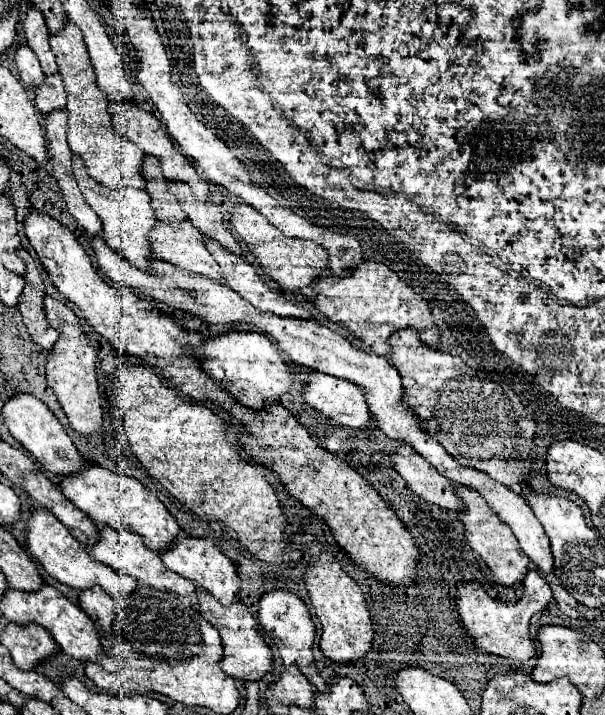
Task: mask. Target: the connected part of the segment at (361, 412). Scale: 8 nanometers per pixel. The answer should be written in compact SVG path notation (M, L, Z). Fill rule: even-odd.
M314 372L304 390L304 400L324 416L348 428L362 430L372 422L366 390L348 380Z

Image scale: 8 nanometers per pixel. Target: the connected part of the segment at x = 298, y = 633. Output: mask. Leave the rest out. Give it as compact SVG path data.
M272 590L272 592L264 592L260 596L260 610L258 610L258 624L262 626L262 630L272 636L276 640L280 658L284 662L284 666L290 664L298 664L302 674L320 690L320 692L328 692L326 682L320 678L320 674L316 672L316 664L314 664L314 656L312 656L312 644L314 644L314 622L310 618L310 612L306 608L306 604L290 590Z

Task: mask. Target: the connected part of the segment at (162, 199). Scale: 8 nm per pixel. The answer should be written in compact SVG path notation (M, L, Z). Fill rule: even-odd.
M146 156L142 172L148 182L146 192L152 198L152 208L156 212L156 218L164 224L176 224L186 220L186 214L182 212L176 196L168 188L168 180L162 174L160 160L156 156Z

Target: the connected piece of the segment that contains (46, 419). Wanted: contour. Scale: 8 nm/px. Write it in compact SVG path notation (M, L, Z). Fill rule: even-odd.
M24 392L14 394L4 404L2 418L4 418L4 424L10 430L10 434L44 466L44 470L64 476L64 474L74 474L82 466L84 460L82 460L80 452L72 444L70 436L58 422L58 418L52 414L52 410L42 404L42 400L38 400L30 394L24 394Z

